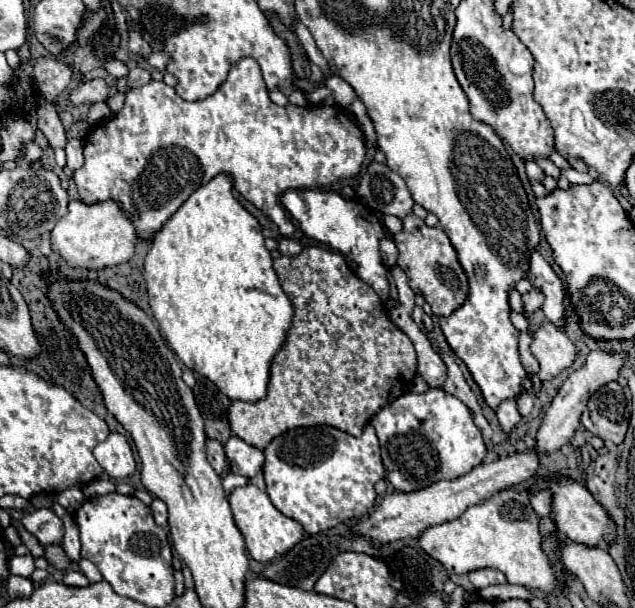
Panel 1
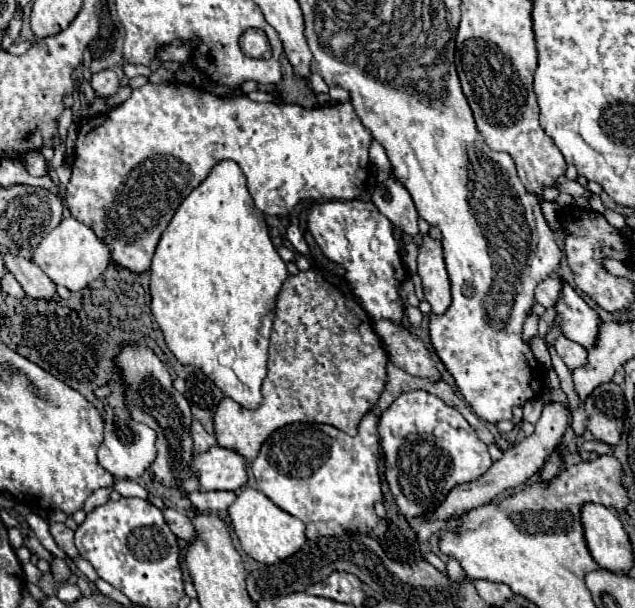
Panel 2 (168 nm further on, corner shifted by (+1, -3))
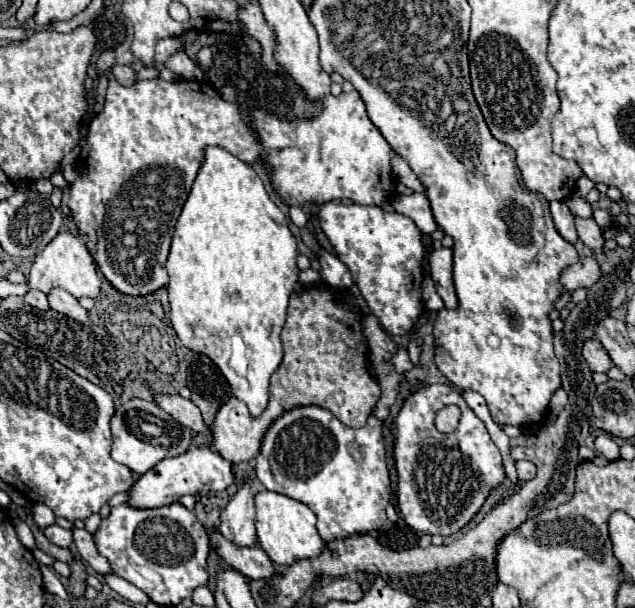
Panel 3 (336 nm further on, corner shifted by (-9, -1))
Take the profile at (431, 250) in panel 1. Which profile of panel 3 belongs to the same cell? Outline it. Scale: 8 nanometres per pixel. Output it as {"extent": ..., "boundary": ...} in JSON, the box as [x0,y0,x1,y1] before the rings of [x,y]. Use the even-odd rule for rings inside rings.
{"extent":[428,247,458,309],"boundary":[[[442,247],[438,251],[432,251],[428,263],[430,263],[430,271],[432,271],[436,291],[442,297],[446,309],[456,309],[458,297],[456,297],[454,281],[452,281],[452,249]]]}

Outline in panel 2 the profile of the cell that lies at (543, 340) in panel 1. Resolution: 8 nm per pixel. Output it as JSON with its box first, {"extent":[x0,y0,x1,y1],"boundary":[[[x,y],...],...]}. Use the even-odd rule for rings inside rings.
{"extent":[554,335,586,369],"boundary":[[[560,335],[554,341],[554,349],[562,357],[568,369],[578,369],[586,365],[586,349],[574,341],[568,341],[564,335]]]}

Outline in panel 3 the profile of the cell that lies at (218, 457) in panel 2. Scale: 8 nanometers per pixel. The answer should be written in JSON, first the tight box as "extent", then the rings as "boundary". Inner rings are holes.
{"extent":[128,447,234,509],"boundary":[[[192,447],[186,453],[164,459],[150,471],[146,471],[128,491],[128,505],[136,509],[152,509],[152,507],[164,507],[174,501],[178,501],[182,495],[200,495],[200,493],[220,493],[228,485],[232,485],[234,473],[232,473],[232,463],[222,459],[216,451],[208,447]]]}

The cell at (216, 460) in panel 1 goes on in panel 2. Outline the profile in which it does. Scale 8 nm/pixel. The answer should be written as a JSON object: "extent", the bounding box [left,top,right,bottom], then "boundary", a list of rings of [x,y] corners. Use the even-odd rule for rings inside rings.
{"extent":[192,421,216,455],"boundary":[[[198,421],[192,423],[192,437],[194,437],[194,453],[196,455],[204,453],[204,451],[208,451],[210,447],[216,445],[216,437],[206,433],[206,429]]]}

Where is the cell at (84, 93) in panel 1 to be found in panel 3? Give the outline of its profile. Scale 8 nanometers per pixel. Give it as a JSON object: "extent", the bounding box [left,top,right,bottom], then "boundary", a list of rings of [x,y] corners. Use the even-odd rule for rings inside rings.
{"extent":[112,65,136,87],"boundary":[[[114,65],[112,71],[114,71],[114,77],[116,77],[116,81],[120,85],[130,87],[136,81],[136,71],[132,67],[128,67],[128,65]]]}

